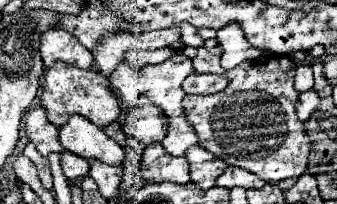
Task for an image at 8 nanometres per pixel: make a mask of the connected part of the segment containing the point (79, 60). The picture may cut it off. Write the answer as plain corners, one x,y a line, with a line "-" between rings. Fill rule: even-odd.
58,27
40,35
40,53
46,67
52,67
54,61
64,61
82,69
90,69
94,61
94,55
74,35

